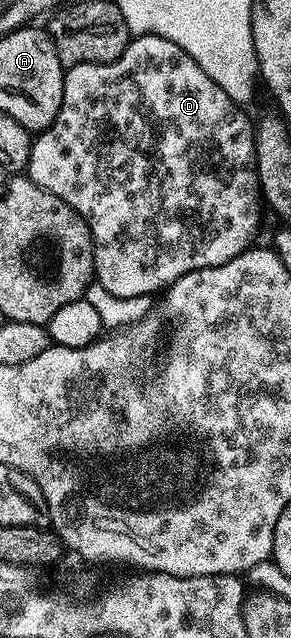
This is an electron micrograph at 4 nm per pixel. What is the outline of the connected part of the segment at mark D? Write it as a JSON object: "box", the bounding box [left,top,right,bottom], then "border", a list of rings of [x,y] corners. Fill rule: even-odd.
{"box":[25,33,261,297],"border":[[[152,33],[132,36],[125,51],[116,61],[104,65],[73,65],[64,72],[63,94],[57,119],[53,119],[50,127],[42,130],[32,140],[25,173],[33,183],[37,183],[37,187],[57,195],[57,199],[73,207],[73,211],[77,211],[87,220],[91,244],[95,246],[94,280],[109,295],[133,297],[158,294],[193,271],[229,263],[229,259],[241,255],[254,242],[251,240],[254,239],[255,228],[259,225],[261,194],[259,177],[255,174],[255,126],[252,118],[247,118],[243,112],[233,99],[229,99],[229,95],[225,95],[221,86],[213,83],[213,79],[209,79],[209,75],[205,75],[205,71],[197,67],[192,57],[185,55],[185,51],[177,47],[177,43],[169,43],[169,39],[161,39]]]}

